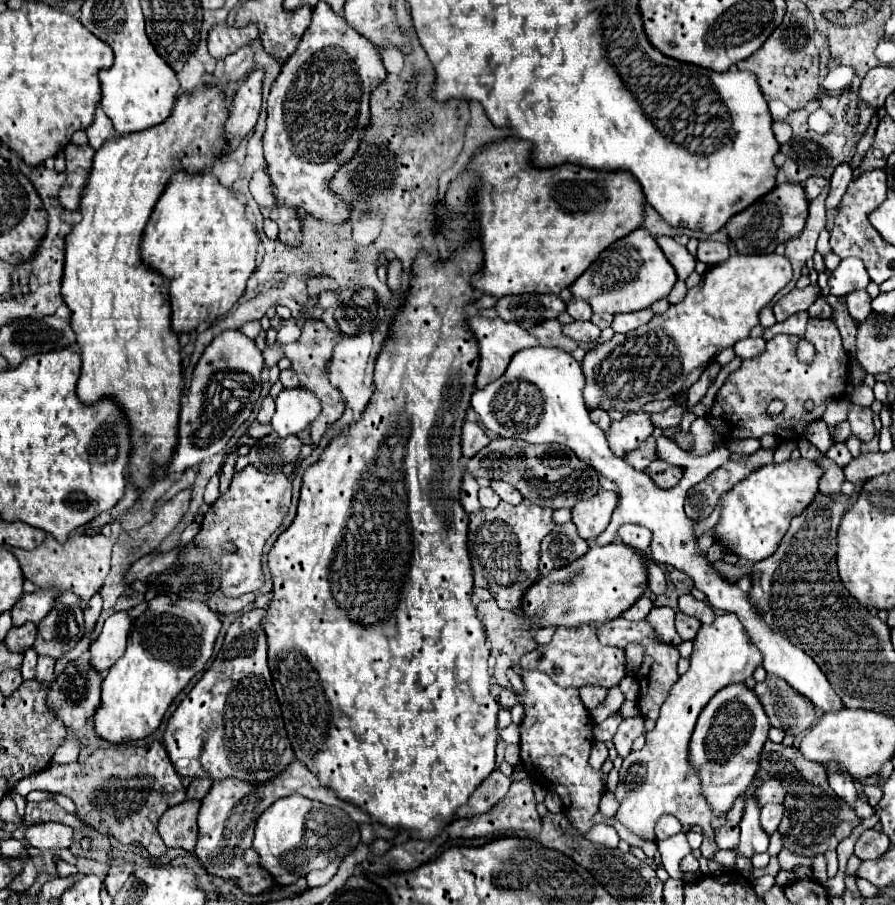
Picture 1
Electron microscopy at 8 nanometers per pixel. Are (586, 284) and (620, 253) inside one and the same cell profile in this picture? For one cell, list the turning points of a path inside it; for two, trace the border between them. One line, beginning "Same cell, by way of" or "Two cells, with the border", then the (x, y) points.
Same cell, by way of (585, 281)

